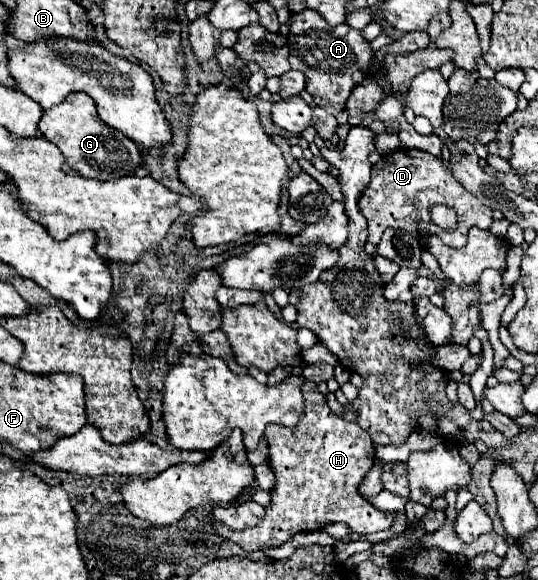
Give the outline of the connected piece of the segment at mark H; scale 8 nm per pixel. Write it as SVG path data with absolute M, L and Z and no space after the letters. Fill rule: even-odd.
M309 381L301 387L305 395L305 413L295 427L269 425L265 439L269 443L269 465L277 475L277 487L271 493L271 507L259 525L245 531L229 531L215 521L221 537L231 539L243 551L263 551L281 547L295 533L317 531L329 523L347 523L355 533L367 535L389 529L393 515L375 511L373 505L359 495L359 481L375 463L375 449L371 435L357 425L357 421L339 419L327 405L327 397Z

